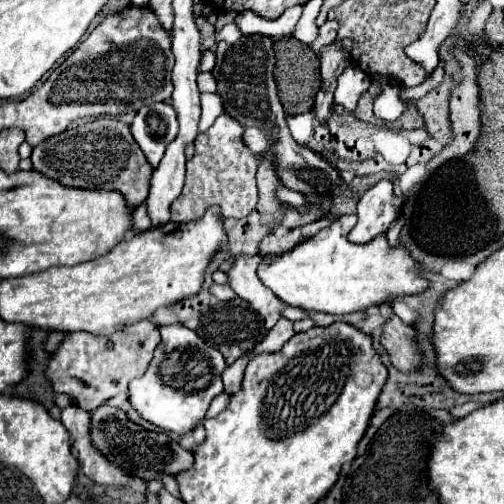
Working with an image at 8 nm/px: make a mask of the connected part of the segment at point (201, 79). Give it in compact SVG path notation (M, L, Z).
M206 71L206 73L198 75L198 89L210 91L210 93L216 91L216 79L212 79L212 71Z

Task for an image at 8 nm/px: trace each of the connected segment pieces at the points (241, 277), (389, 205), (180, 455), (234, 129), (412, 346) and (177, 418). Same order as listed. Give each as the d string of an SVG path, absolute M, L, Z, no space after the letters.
M240 255L234 259L234 267L228 271L230 287L238 293L238 297L246 299L266 321L266 329L272 329L276 321L282 317L286 309L268 287L258 277L258 265L264 261L264 255Z
M380 179L358 201L358 223L348 239L352 243L368 243L376 235L386 233L400 213L400 203L396 201L394 183L390 179Z
M98 409L92 413L90 439L92 439L92 445L100 449L100 453L108 457L110 463L114 463L116 467L120 467L124 473L132 477L144 479L146 483L160 481L162 473L176 477L178 473L190 469L194 463L194 455L190 451L186 451L176 439L172 441L160 439L160 431L146 431L144 427L132 423L130 419L120 421L116 417L108 417L98 423Z
M222 113L206 133L200 133L196 137L194 141L196 153L186 163L184 189L170 207L170 215L174 223L200 219L204 211L212 205L218 205L222 209L224 219L228 217L242 219L256 207L258 189L256 189L255 176L259 160L244 145L242 135L244 135L244 127L236 123L236 119L232 119L228 113Z
M396 315L388 319L384 325L382 345L392 357L392 365L400 371L416 371L422 367L422 353L416 345L416 331L414 327L402 323Z
M164 325L160 333L162 341L146 375L130 383L130 403L156 427L174 431L176 435L188 435L206 419L210 401L224 391L222 371L226 369L226 361L220 351L206 345L184 325Z

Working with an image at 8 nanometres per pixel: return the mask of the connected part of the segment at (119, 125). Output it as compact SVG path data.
M96 119L90 123L68 127L64 133L46 139L32 151L32 165L36 171L58 179L68 187L84 189L116 189L124 193L128 205L136 209L150 191L152 165L144 159L138 143L134 141L130 127L116 119Z

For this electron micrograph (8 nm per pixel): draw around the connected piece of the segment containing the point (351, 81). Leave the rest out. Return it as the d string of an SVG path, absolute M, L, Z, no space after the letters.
M352 63L338 77L338 87L336 87L336 93L334 93L334 103L342 105L346 111L354 111L356 103L368 91L368 87L370 87L370 77L364 75L364 71L360 71L360 67L356 67Z

